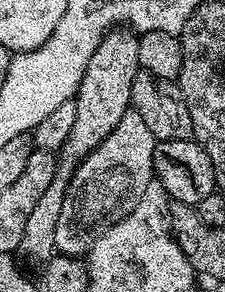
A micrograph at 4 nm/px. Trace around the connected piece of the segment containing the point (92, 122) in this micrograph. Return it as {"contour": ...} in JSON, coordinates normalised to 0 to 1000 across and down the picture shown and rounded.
{"contour":[[[569,96],[484,103],[453,151],[436,151],[418,192],[400,192],[400,219],[382,219],[382,260],[364,260],[364,288],[338,305],[338,394],[324,397],[320,435],[284,473],[284,503],[258,514],[240,616],[222,616],[222,644],[187,658],[169,699],[151,699],[151,726],[133,726],[133,743],[116,753],[116,784],[98,795],[80,860],[111,901],[124,894],[133,908],[178,918],[253,866],[240,791],[258,781],[258,740],[276,740],[276,685],[293,685],[302,620],[373,538],[436,507],[436,493],[453,493],[453,479],[471,479],[471,466],[489,466],[507,438],[524,438],[524,411],[542,411],[542,397],[587,360],[596,260],[622,243],[609,120]]]}

